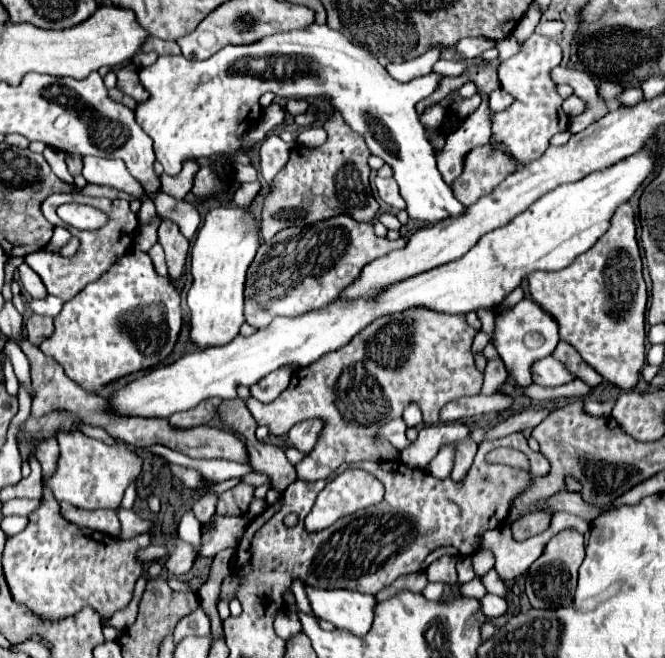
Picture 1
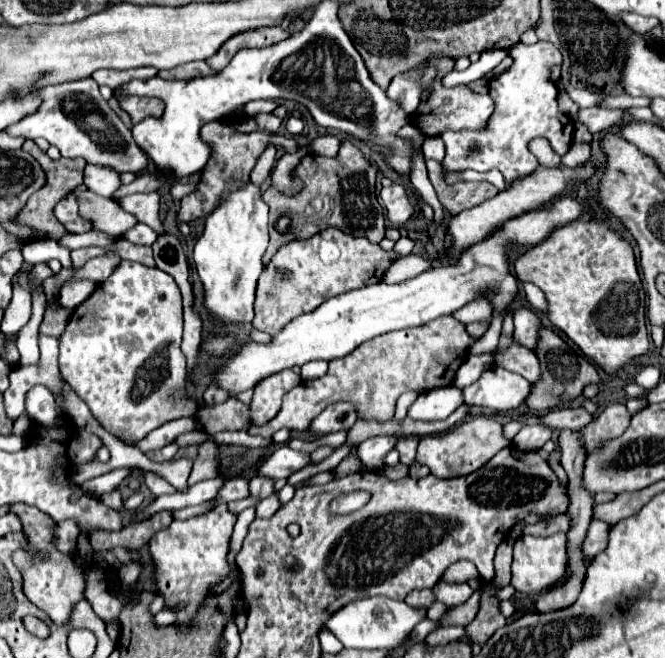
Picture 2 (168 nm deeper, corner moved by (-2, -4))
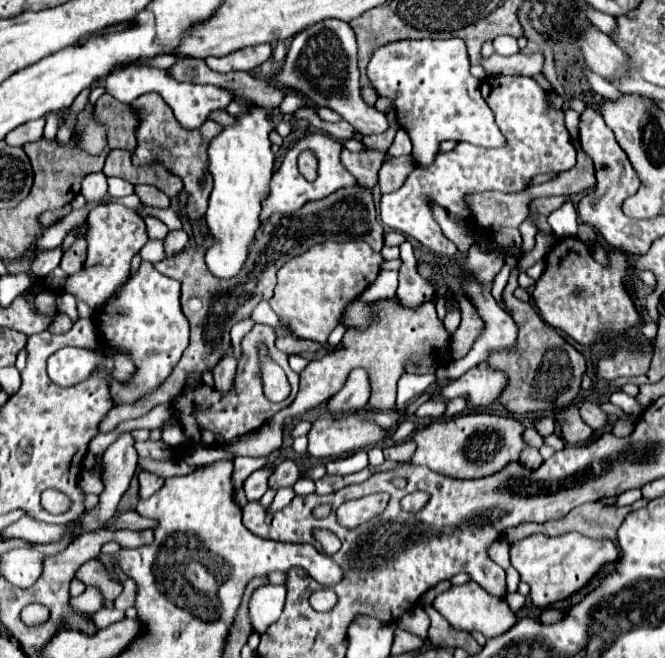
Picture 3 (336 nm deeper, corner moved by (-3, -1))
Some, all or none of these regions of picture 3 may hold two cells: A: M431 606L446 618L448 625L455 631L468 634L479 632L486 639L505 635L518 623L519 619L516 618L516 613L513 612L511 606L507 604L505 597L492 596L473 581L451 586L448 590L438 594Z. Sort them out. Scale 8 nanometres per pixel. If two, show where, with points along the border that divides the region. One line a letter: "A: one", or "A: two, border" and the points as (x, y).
A: one

